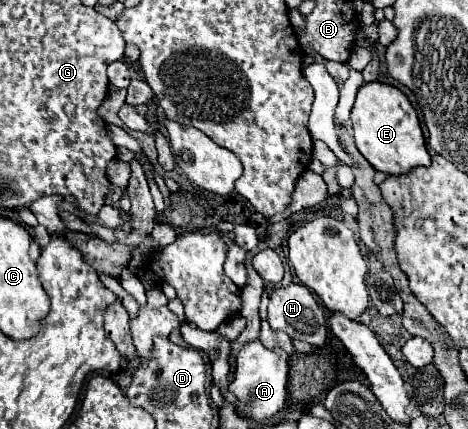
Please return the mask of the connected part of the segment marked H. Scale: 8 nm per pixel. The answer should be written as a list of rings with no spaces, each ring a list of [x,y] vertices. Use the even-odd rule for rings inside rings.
[[[290,284],[290,286],[276,286],[270,292],[270,304],[268,304],[268,324],[272,330],[284,330],[290,338],[310,342],[312,346],[322,346],[326,342],[326,318],[324,308],[316,302],[314,294],[302,286],[302,284]]]

